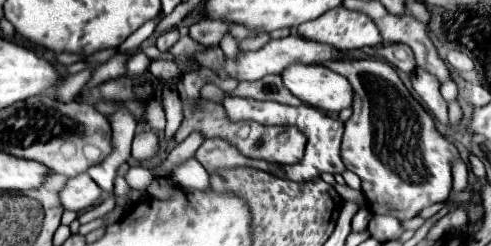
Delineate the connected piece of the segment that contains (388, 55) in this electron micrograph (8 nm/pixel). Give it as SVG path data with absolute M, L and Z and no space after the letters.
M387 44L379 48L379 54L393 64L395 68L407 72L407 66L415 66L415 58L413 58L413 50L407 48L405 44Z

